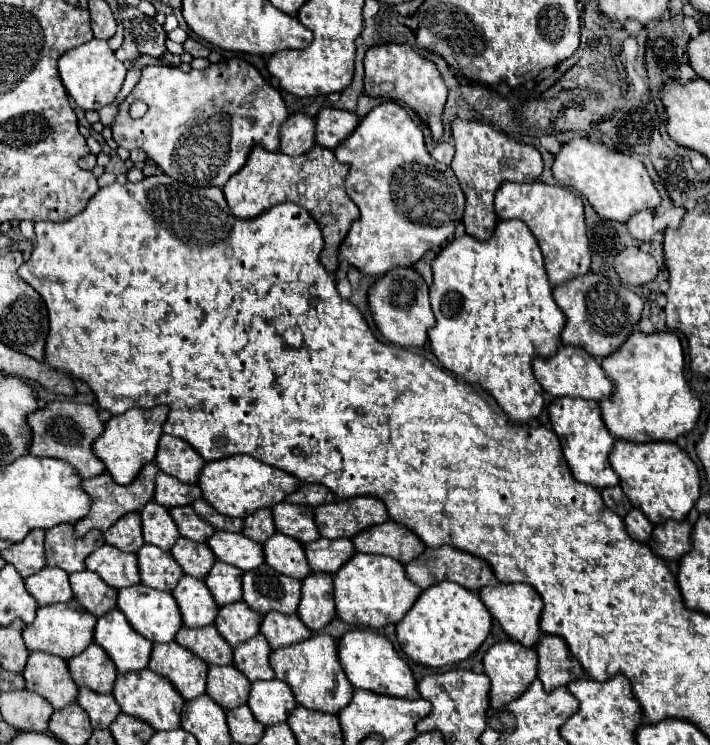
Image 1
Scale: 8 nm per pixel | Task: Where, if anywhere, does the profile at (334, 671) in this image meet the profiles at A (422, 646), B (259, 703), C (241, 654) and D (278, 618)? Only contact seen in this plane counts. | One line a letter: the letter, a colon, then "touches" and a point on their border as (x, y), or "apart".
A: apart
B: touches (289, 687)
C: touches (270, 665)
D: touches (293, 643)

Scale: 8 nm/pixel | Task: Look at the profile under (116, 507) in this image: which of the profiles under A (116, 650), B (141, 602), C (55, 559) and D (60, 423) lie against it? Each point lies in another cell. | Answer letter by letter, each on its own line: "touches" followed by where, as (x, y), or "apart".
A: apart
B: apart
C: touches (86, 533)
D: touches (93, 477)

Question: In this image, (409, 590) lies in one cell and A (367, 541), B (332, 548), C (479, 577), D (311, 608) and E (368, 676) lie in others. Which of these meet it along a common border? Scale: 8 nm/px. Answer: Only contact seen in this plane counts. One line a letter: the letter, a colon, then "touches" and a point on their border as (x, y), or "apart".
A: touches (381, 555)
B: touches (344, 563)
C: touches (410, 579)
D: touches (333, 595)
E: touches (371, 629)

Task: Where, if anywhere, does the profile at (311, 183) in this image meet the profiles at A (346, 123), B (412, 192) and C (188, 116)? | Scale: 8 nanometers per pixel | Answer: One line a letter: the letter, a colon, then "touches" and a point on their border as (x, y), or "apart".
A: touches (324, 147)
B: touches (349, 197)
C: touches (247, 158)

